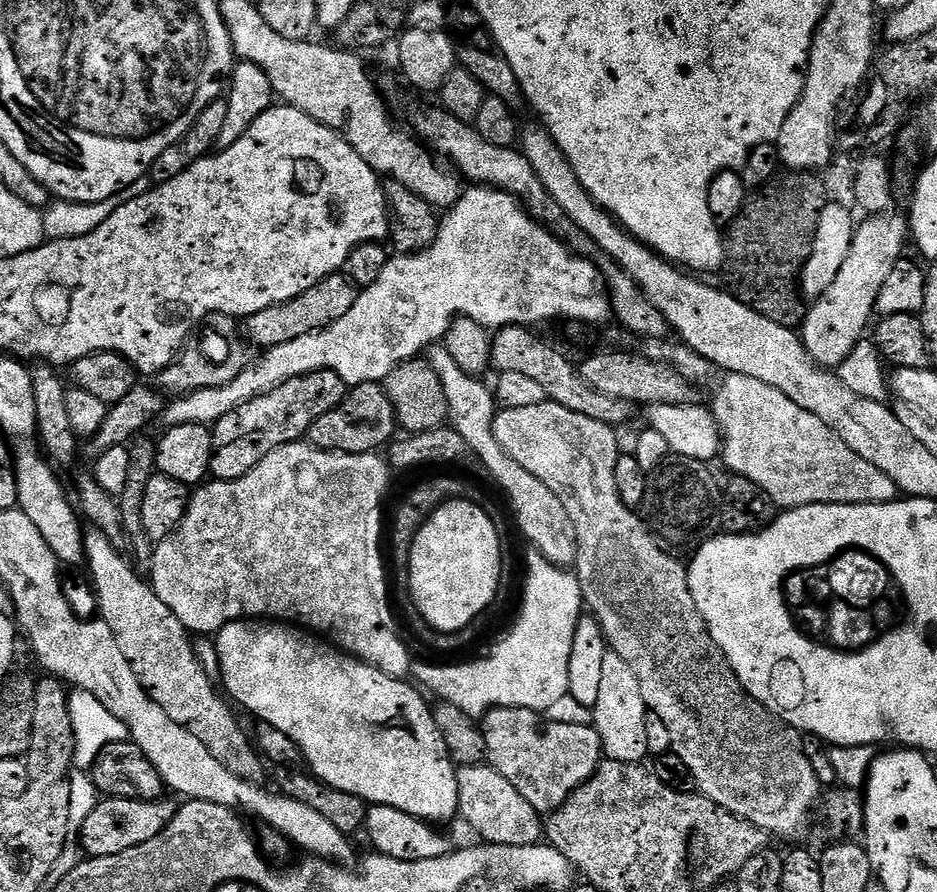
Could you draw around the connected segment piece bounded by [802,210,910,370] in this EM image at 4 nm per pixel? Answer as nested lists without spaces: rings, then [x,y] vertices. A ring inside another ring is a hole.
[[[895,210],[883,214],[872,214],[855,225],[850,254],[846,254],[846,262],[842,262],[842,270],[830,282],[826,294],[822,294],[807,309],[802,325],[804,349],[815,364],[829,370],[839,369],[840,365],[851,356],[854,346],[859,344],[864,332],[873,323],[872,316],[876,312],[878,290],[890,275],[890,270],[905,255],[905,244],[910,238],[910,224]]]

